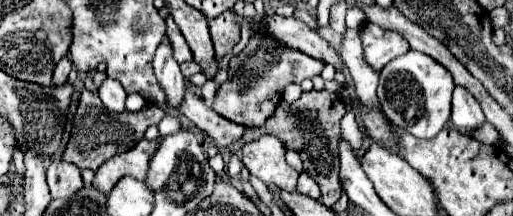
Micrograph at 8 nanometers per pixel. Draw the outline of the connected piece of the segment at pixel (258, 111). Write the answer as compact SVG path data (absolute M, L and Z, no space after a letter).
M255 32L249 38L249 44L231 58L229 62L229 80L221 84L221 88L215 94L215 112L221 114L223 118L241 124L241 126L263 126L265 120L275 112L277 102L283 96L283 90L287 84L297 82L301 84L305 78L313 78L317 74L321 74L323 70L323 62L287 48L279 42L269 40L267 36Z

